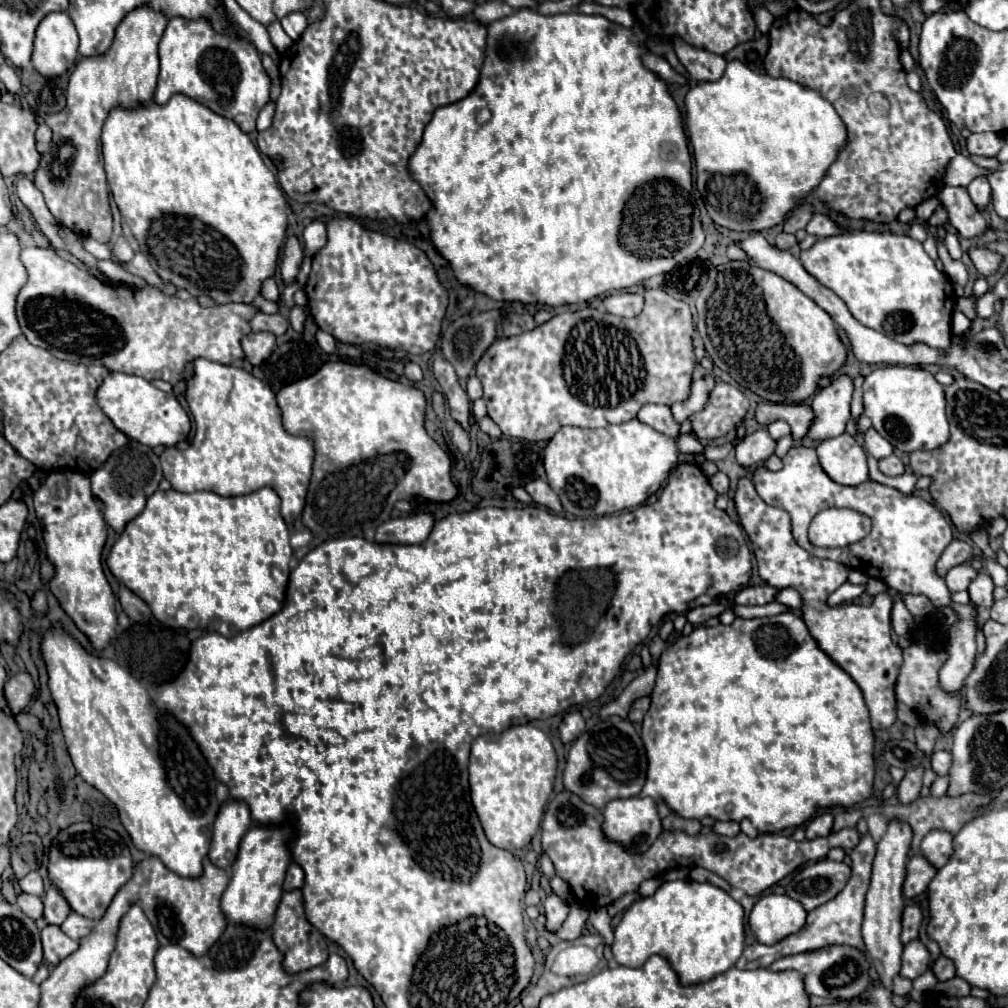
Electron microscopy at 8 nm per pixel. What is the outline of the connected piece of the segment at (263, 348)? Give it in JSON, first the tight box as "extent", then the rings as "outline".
{"extent":[242,332,276,366],"outline":[[[250,332],[242,338],[242,350],[250,364],[258,366],[274,350],[276,336],[272,332]]]}

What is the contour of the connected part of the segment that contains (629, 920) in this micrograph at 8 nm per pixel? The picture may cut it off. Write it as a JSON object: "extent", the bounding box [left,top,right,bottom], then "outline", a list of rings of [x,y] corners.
{"extent":[612,880,744,986],"outline":[[[674,880],[664,882],[658,892],[650,898],[636,900],[622,916],[620,924],[614,928],[614,942],[612,954],[618,964],[632,966],[632,962],[644,962],[644,958],[658,954],[664,956],[672,970],[678,974],[682,986],[694,986],[700,982],[712,980],[716,974],[726,972],[734,966],[744,950],[744,910],[742,906],[730,898],[728,892],[712,886],[700,884],[694,880]]]}

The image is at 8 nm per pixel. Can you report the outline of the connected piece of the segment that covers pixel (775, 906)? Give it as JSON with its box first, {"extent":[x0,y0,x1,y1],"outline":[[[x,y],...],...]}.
{"extent":[748,894,806,944],"outline":[[[780,894],[762,896],[748,916],[748,926],[760,944],[776,944],[800,930],[804,922],[806,910],[800,902]]]}

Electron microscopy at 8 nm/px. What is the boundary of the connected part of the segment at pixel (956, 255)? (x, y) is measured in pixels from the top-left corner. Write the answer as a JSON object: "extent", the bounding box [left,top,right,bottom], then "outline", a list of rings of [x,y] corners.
{"extent":[944,230,963,260],"outline":[[[948,230],[948,232],[946,232],[944,242],[946,242],[946,248],[948,248],[950,256],[955,260],[960,260],[962,258],[963,251],[960,246],[960,240],[958,240],[958,236],[956,236],[952,230]]]}

